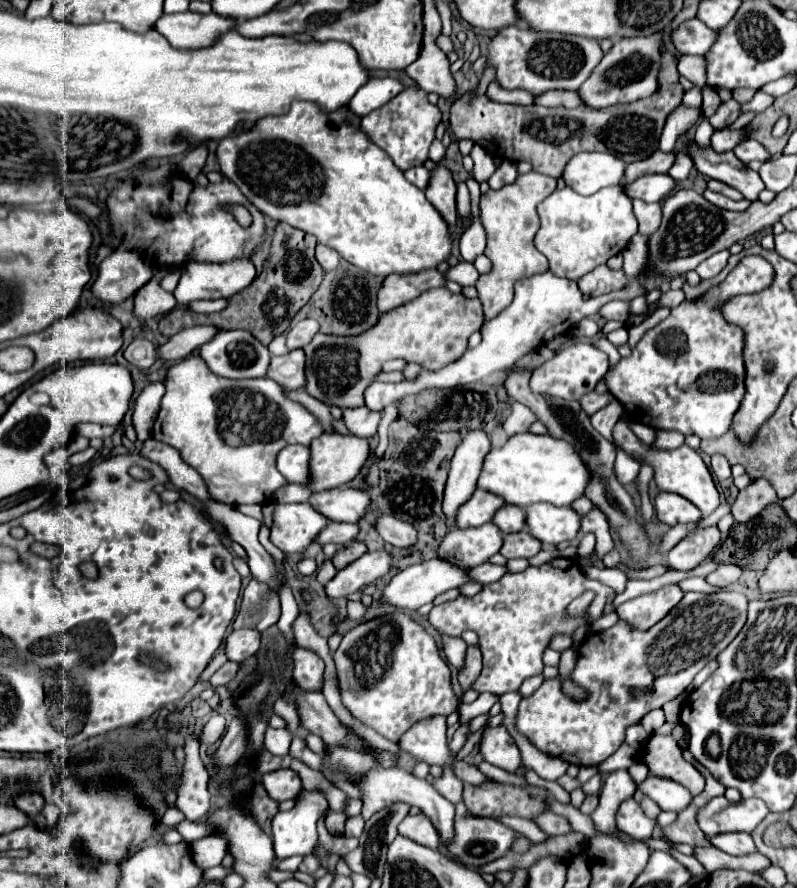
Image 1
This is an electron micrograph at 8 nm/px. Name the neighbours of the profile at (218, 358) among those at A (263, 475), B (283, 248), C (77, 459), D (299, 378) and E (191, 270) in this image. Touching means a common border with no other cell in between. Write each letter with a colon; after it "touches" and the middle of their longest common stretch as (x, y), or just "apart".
A: touches (238, 379)
B: touches (247, 331)
C: apart
D: touches (268, 366)
E: apart

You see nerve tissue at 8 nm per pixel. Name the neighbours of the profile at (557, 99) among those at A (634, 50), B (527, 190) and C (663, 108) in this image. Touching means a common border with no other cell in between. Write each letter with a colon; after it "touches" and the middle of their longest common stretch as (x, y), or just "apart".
A: touches (579, 97)
B: apart
C: touches (556, 106)

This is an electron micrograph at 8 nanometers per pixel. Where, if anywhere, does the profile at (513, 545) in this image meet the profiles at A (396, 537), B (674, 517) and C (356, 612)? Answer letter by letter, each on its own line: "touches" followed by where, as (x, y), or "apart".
A: apart
B: apart
C: apart

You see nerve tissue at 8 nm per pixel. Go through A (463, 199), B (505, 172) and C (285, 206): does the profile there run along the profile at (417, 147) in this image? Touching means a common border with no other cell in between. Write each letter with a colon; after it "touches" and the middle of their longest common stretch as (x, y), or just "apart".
A: apart
B: apart
C: touches (378, 147)

